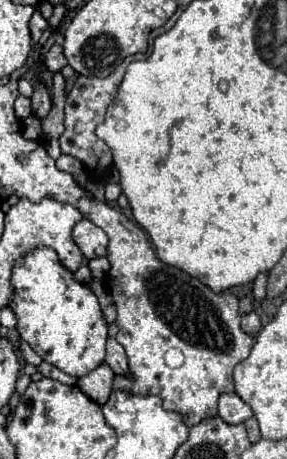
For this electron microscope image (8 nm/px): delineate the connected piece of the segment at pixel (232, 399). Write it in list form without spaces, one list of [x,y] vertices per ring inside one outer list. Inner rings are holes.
[[[223,394],[219,398],[219,416],[227,424],[241,424],[253,416],[253,410],[237,394]]]

